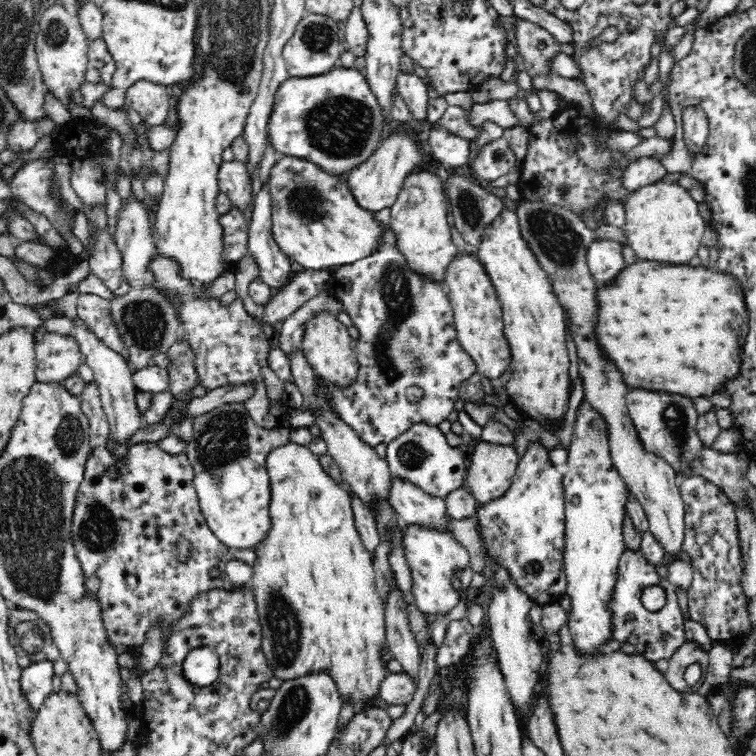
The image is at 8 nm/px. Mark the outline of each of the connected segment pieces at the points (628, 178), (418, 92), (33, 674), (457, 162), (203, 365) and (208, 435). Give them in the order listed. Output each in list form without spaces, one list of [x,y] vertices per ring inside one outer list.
[[[642,156],[628,165],[624,172],[624,185],[634,192],[641,186],[664,179],[668,174],[666,165],[658,157]]]
[[[401,72],[395,78],[395,89],[402,96],[412,118],[416,119],[419,124],[428,122],[427,106],[428,95],[426,85],[422,78],[414,72]]]
[[[42,660],[32,663],[28,668],[21,668],[20,688],[33,712],[40,708],[45,696],[52,692],[53,663]]]
[[[440,122],[431,123],[430,136],[426,142],[432,147],[433,155],[445,167],[456,168],[470,160],[473,142],[452,133],[444,125],[440,125]]]
[[[157,254],[151,268],[157,277],[157,282],[152,285],[153,288],[161,288],[177,304],[181,320],[185,323],[182,330],[184,339],[188,339],[192,349],[196,351],[196,369],[202,386],[210,391],[226,385],[256,383],[262,378],[260,368],[267,366],[267,354],[270,350],[262,322],[254,316],[250,318],[239,301],[232,306],[224,306],[220,305],[220,299],[196,298],[198,293],[206,289],[194,287],[184,279],[180,279],[177,265],[171,259],[162,259]]]
[[[245,402],[224,403],[216,408],[197,414],[193,418],[193,433],[186,446],[185,457],[188,458],[196,476],[194,486],[198,495],[200,509],[212,533],[234,548],[254,547],[270,530],[272,524],[269,515],[271,488],[265,460],[269,450],[289,441],[289,428],[278,427],[266,429],[260,427],[250,417]]]

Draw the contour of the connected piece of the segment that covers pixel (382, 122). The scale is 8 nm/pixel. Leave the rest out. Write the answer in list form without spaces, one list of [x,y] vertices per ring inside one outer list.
[[[339,66],[318,76],[289,77],[282,82],[274,95],[267,132],[279,157],[305,158],[340,174],[364,162],[378,148],[387,121],[364,71]]]

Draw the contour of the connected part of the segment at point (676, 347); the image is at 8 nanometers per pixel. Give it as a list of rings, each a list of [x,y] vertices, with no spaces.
[[[638,260],[635,264],[628,266],[619,276],[618,280],[600,290],[600,344],[608,352],[612,360],[620,366],[624,374],[624,382],[630,386],[642,386],[646,390],[664,390],[670,394],[680,394],[686,398],[710,398],[718,392],[724,392],[726,384],[742,376],[742,362],[744,362],[744,344],[748,336],[749,311],[744,294],[743,283],[736,276],[727,271],[717,270],[717,268],[704,268],[704,266],[686,266],[686,264],[662,264],[662,262],[648,262]]]

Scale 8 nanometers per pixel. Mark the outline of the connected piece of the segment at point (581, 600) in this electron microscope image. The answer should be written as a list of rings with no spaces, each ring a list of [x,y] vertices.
[[[586,401],[580,403],[576,412],[568,450],[567,468],[563,483],[566,497],[564,562],[567,585],[565,594],[568,594],[570,598],[568,632],[573,640],[571,644],[581,657],[598,657],[601,653],[608,652],[606,646],[615,639],[615,610],[612,610],[611,604],[616,592],[619,560],[626,548],[622,522],[624,522],[626,512],[626,497],[630,492],[611,459],[607,426],[600,413],[596,412]]]

